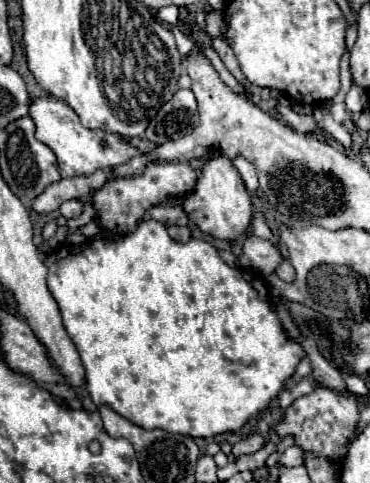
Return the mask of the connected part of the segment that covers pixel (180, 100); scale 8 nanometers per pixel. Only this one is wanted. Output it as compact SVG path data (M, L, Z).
M177 90L173 98L163 104L147 128L147 140L165 144L191 134L199 126L197 100L191 90Z

